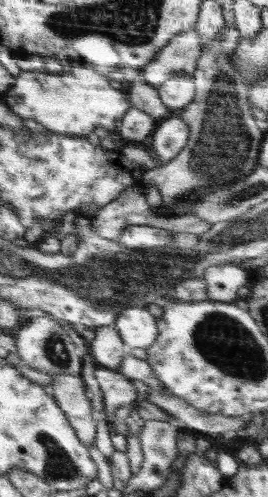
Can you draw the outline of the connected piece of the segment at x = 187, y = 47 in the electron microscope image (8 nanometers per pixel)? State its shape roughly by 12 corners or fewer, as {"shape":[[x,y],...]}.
{"shape":[[193,28],[161,48],[139,75],[155,88],[193,76],[202,44]]}

